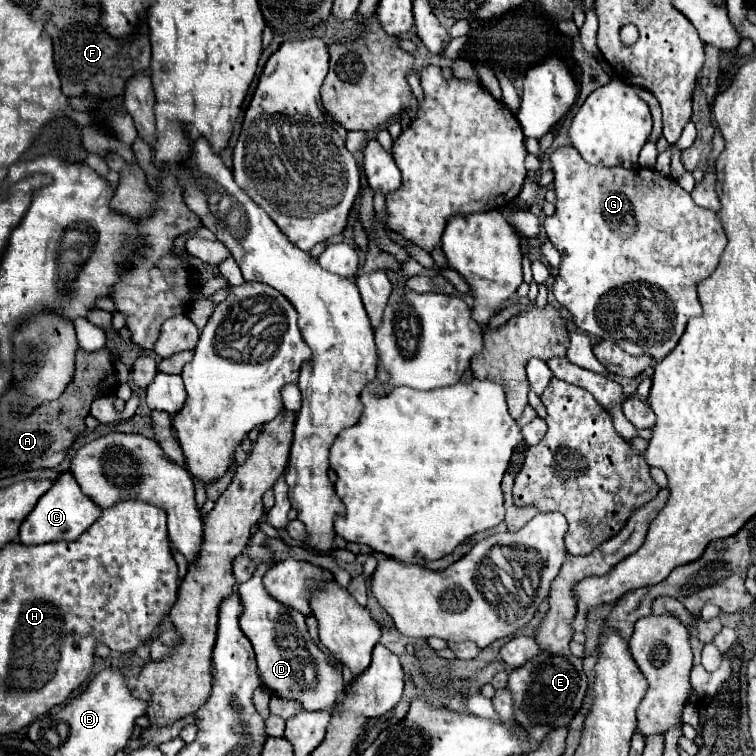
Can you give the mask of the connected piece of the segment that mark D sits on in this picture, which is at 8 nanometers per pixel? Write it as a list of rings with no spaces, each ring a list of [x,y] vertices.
[[[256,532],[248,544],[248,552],[254,560],[258,560],[258,568],[248,582],[238,586],[244,606],[244,612],[240,616],[240,628],[254,646],[260,680],[274,696],[282,700],[296,700],[306,712],[328,710],[336,704],[338,694],[344,690],[342,672],[330,662],[330,658],[322,650],[318,650],[318,646],[308,634],[304,616],[298,610],[292,610],[268,596],[262,584],[262,576],[272,566],[272,562],[266,560],[266,556],[270,556],[270,550],[264,546],[266,538],[268,536],[264,532]]]

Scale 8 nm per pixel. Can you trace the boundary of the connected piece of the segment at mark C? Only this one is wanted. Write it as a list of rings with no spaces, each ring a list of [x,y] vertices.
[[[64,472],[54,482],[54,486],[38,500],[32,514],[24,520],[20,528],[20,542],[30,546],[30,544],[56,542],[56,540],[76,540],[84,530],[88,530],[100,518],[100,514],[102,510],[86,494],[82,494],[72,472]]]

